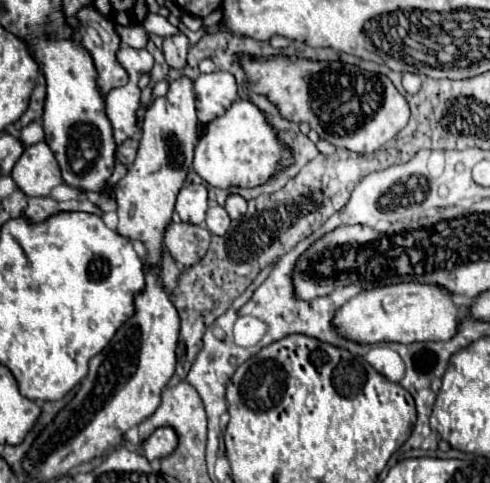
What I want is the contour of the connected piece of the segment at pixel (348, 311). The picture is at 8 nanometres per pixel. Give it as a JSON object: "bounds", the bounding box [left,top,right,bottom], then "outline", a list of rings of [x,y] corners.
{"bounds":[333,283,459,345],"outline":[[[399,283],[363,291],[343,303],[333,315],[337,335],[359,345],[375,343],[415,343],[415,341],[447,341],[457,333],[459,307],[451,301],[449,291],[439,285]]]}

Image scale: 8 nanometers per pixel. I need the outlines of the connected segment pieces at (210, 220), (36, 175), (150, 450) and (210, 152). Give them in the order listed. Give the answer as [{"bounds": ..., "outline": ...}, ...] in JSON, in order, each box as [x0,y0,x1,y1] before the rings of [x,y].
[{"bounds":[205,205,231,235],"outline":[[[211,205],[211,207],[209,207],[205,225],[207,225],[207,229],[209,229],[213,235],[225,235],[227,229],[229,229],[229,223],[231,223],[231,219],[229,219],[225,207],[221,207],[221,205]]]},{"bounds":[11,141,63,197],"outline":[[[45,141],[25,147],[25,153],[15,163],[11,177],[15,187],[29,197],[49,195],[53,187],[63,183],[55,155]]]},{"bounds":[143,427,177,461],"outline":[[[161,427],[143,443],[143,455],[149,461],[153,461],[153,459],[159,459],[159,457],[171,455],[175,447],[177,447],[175,431],[171,427]]]},{"bounds":[193,101,291,189],"outline":[[[235,101],[225,115],[209,121],[193,155],[195,173],[209,185],[221,189],[231,185],[257,187],[275,171],[291,163],[289,149],[279,143],[275,131],[251,101]]]}]

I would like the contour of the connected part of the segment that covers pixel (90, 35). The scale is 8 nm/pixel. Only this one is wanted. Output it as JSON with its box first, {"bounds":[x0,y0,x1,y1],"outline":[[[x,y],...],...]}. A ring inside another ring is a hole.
{"bounds":[77,7,127,95],"outline":[[[83,7],[77,17],[85,29],[81,43],[91,53],[99,73],[99,91],[107,95],[113,87],[123,87],[127,83],[127,71],[119,65],[115,57],[121,41],[113,29],[113,23],[105,19],[95,7]]]}

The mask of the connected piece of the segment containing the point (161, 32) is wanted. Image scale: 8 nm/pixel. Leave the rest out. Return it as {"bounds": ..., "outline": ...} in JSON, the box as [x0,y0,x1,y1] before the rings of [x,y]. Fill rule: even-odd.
{"bounds":[143,13,179,37],"outline":[[[147,13],[145,21],[143,21],[143,27],[147,33],[155,33],[159,37],[169,37],[169,35],[177,35],[179,29],[175,25],[171,25],[165,17],[161,15],[153,15],[153,13]]]}

